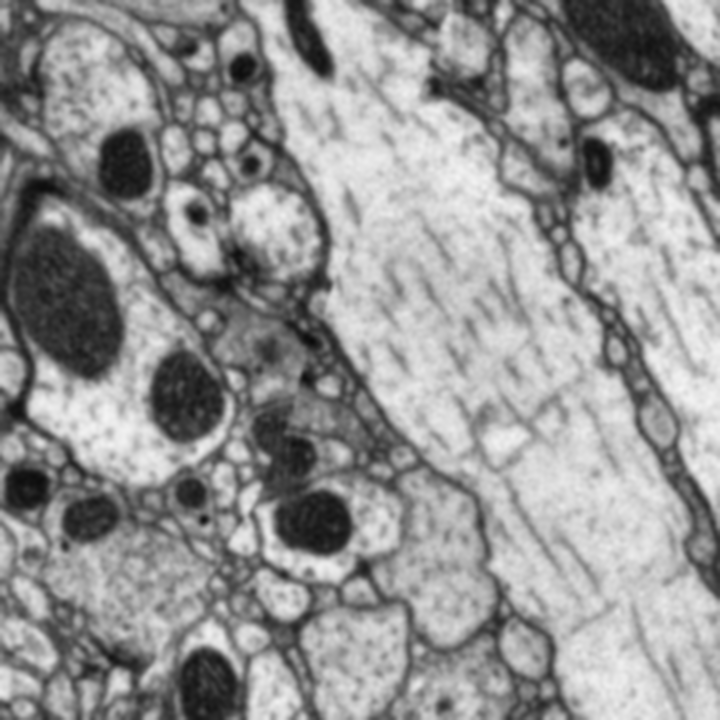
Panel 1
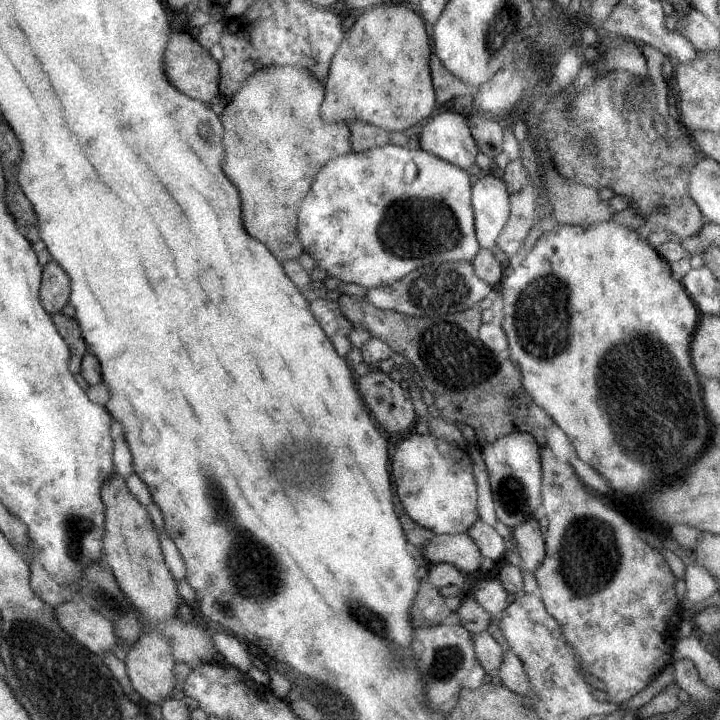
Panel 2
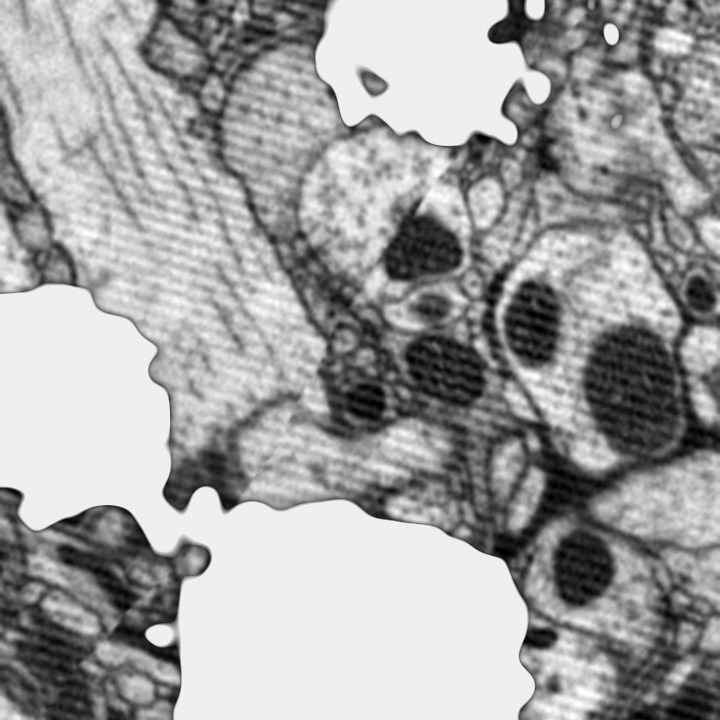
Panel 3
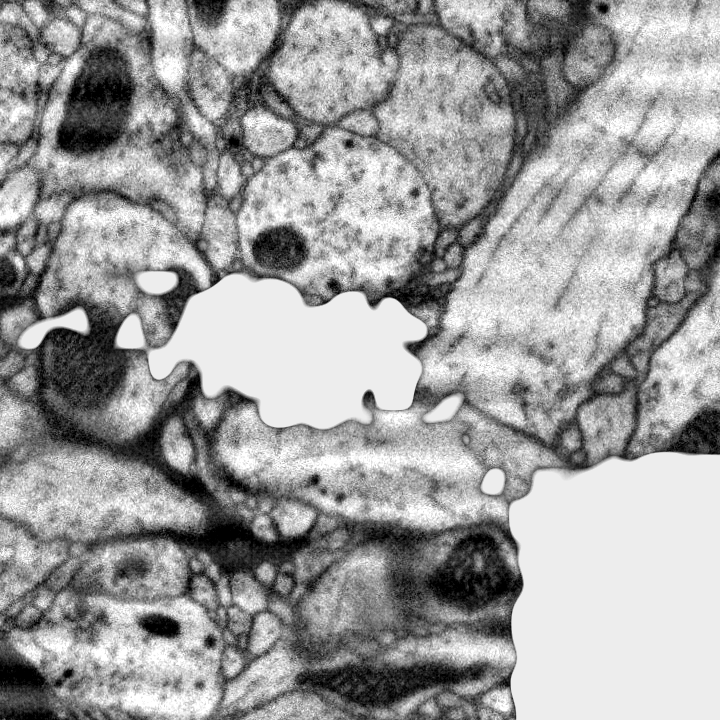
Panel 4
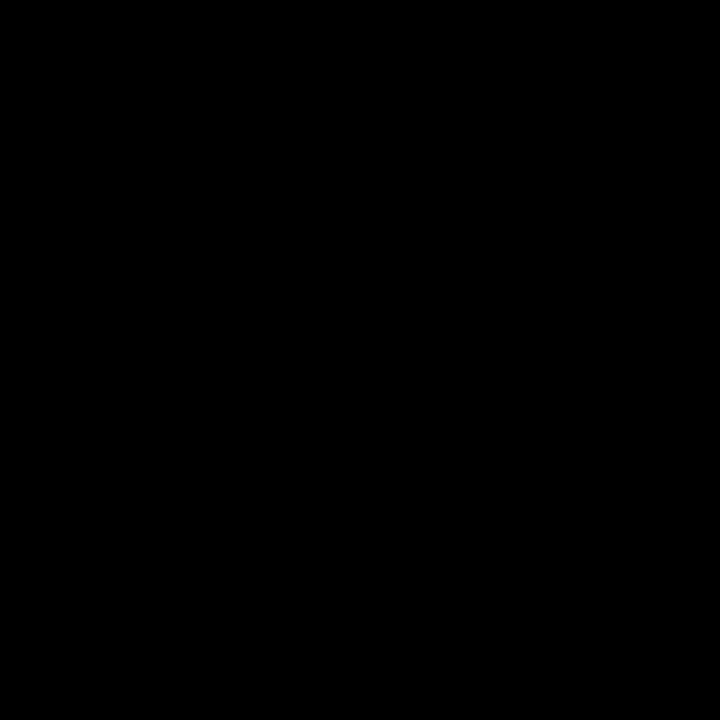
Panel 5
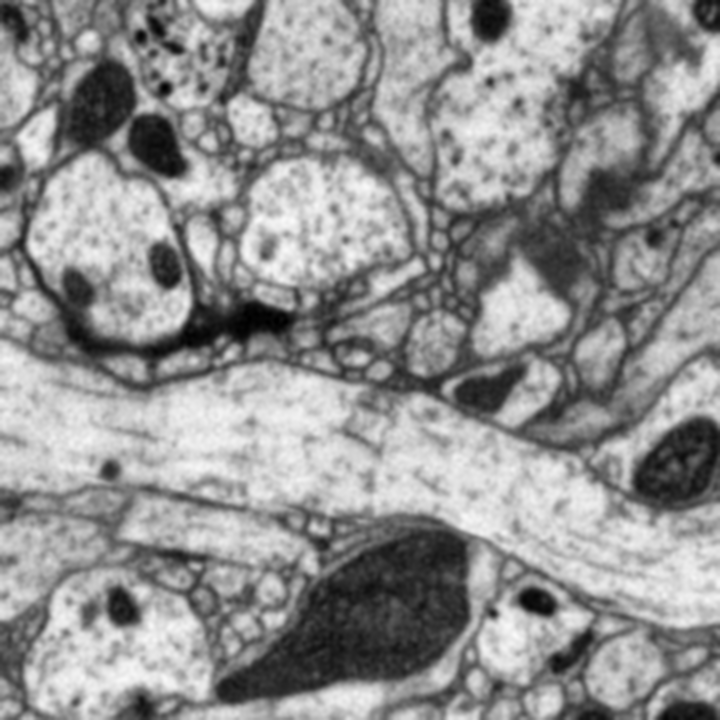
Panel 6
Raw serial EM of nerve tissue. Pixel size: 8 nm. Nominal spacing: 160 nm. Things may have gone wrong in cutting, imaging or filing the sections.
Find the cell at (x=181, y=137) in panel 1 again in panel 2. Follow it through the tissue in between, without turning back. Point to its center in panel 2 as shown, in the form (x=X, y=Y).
(x=527, y=535)

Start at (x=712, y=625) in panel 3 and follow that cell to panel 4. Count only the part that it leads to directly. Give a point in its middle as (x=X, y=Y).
(x=160, y=660)

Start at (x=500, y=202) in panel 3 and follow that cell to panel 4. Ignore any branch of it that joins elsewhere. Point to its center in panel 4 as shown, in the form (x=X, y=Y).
(x=231, y=181)

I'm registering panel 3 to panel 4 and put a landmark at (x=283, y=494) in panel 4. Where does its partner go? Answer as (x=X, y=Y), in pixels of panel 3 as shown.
(x=429, y=504)

